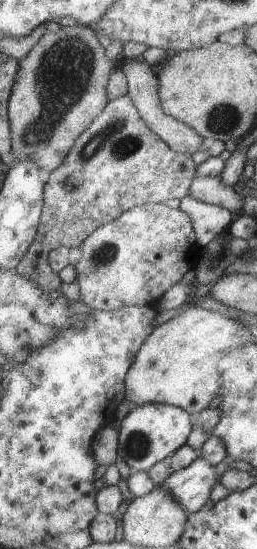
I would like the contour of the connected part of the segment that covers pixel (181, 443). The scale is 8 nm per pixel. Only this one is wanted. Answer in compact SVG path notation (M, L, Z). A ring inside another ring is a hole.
M145 403L133 406L121 424L120 461L125 461L132 474L149 471L157 462L173 456L189 442L196 421L184 408L167 403Z

